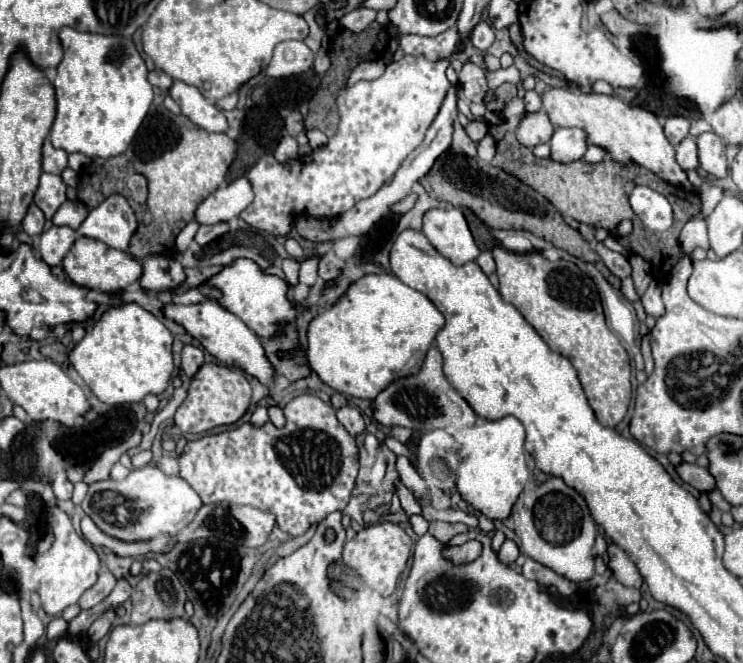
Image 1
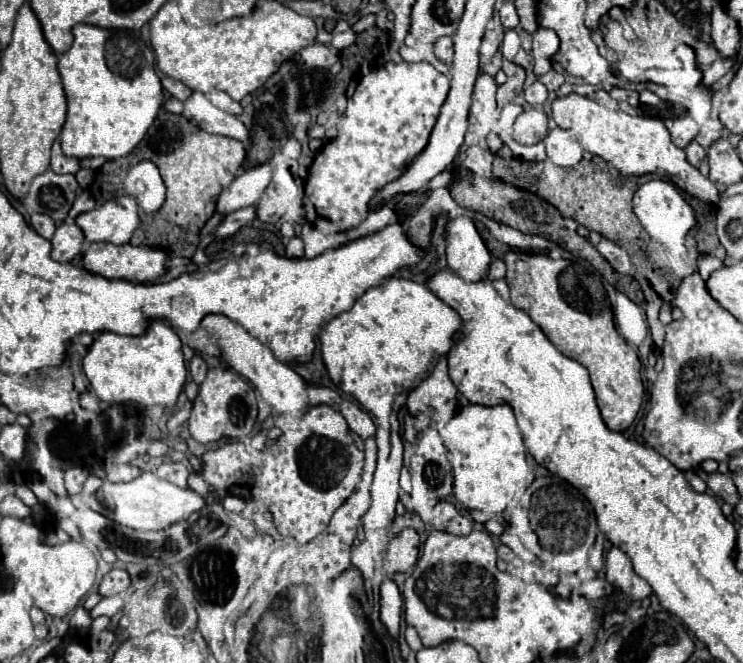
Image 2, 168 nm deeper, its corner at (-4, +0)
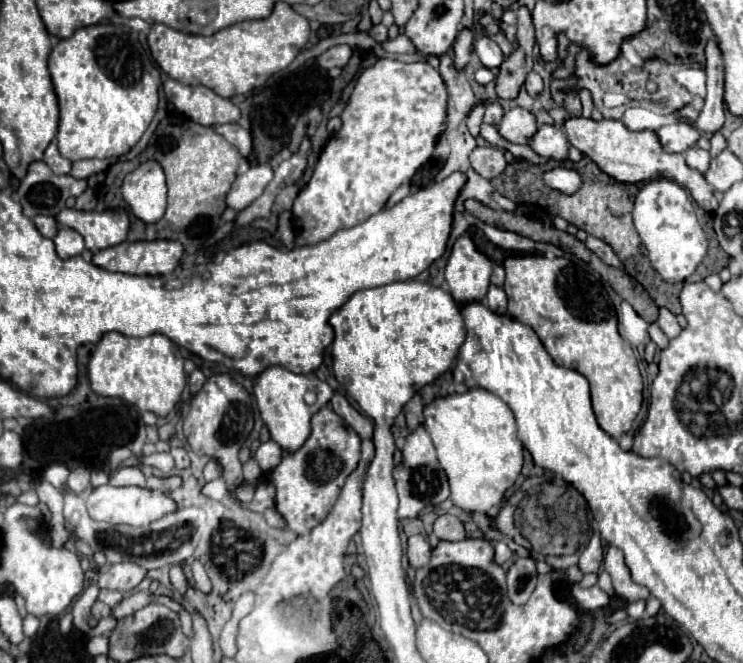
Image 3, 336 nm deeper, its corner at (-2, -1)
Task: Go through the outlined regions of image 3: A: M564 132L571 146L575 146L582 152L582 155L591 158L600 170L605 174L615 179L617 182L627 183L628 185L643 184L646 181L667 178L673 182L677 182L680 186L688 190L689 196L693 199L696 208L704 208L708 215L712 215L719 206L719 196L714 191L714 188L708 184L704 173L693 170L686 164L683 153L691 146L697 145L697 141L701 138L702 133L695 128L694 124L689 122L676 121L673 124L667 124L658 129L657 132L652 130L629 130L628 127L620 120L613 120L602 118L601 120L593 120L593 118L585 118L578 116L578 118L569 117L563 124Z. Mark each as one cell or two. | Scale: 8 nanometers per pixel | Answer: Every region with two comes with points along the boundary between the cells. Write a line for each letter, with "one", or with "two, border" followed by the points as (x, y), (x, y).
A: two, border (657, 132), (659, 143), (666, 151), (682, 153)

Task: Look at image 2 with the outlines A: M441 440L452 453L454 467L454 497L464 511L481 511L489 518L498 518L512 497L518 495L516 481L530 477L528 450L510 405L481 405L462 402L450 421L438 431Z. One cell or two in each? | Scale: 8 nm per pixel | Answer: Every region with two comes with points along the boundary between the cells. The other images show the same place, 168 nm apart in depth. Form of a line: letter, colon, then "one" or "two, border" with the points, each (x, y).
A: one

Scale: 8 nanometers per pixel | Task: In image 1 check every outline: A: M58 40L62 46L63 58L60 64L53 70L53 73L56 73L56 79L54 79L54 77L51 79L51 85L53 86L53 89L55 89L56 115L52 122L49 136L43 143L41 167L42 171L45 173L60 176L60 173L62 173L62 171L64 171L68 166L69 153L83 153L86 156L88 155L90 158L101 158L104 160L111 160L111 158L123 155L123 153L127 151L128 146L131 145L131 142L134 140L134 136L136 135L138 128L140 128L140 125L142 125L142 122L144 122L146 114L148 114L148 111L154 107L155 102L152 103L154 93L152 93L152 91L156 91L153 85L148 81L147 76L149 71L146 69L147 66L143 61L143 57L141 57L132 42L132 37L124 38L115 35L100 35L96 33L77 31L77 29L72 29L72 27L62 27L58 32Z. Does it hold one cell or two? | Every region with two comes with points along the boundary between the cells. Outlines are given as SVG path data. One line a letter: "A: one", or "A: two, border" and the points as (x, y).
A: two, border (48, 137), (48, 140), (54, 146), (62, 148), (68, 154)

